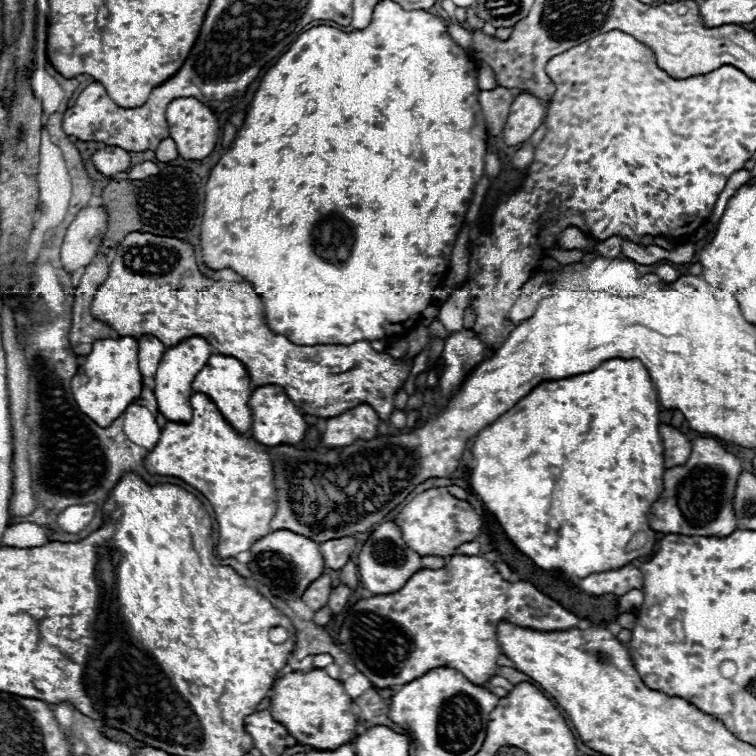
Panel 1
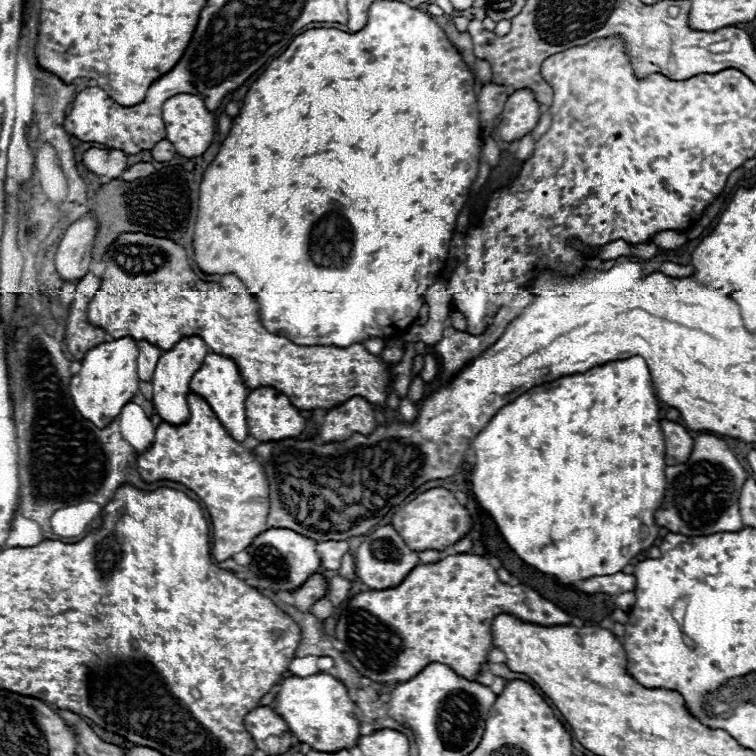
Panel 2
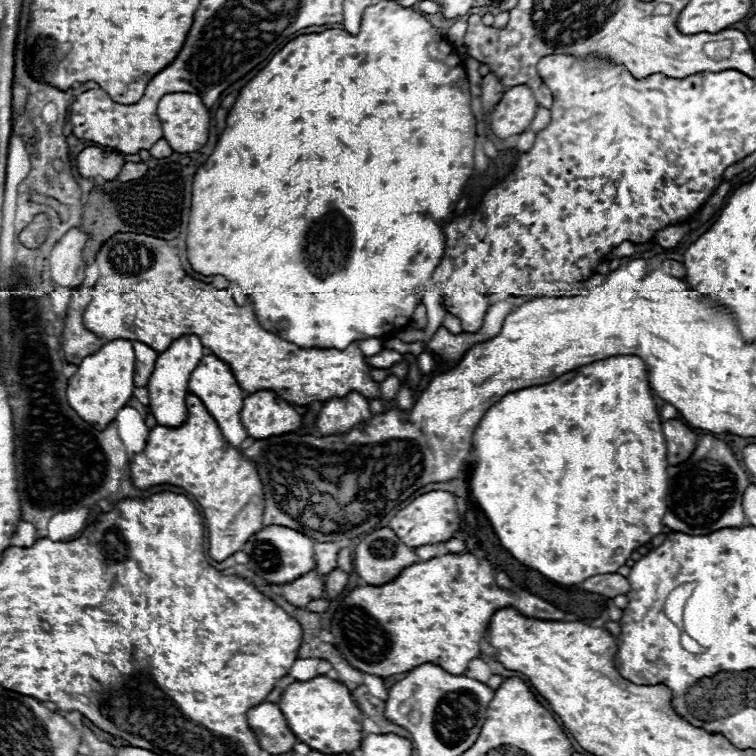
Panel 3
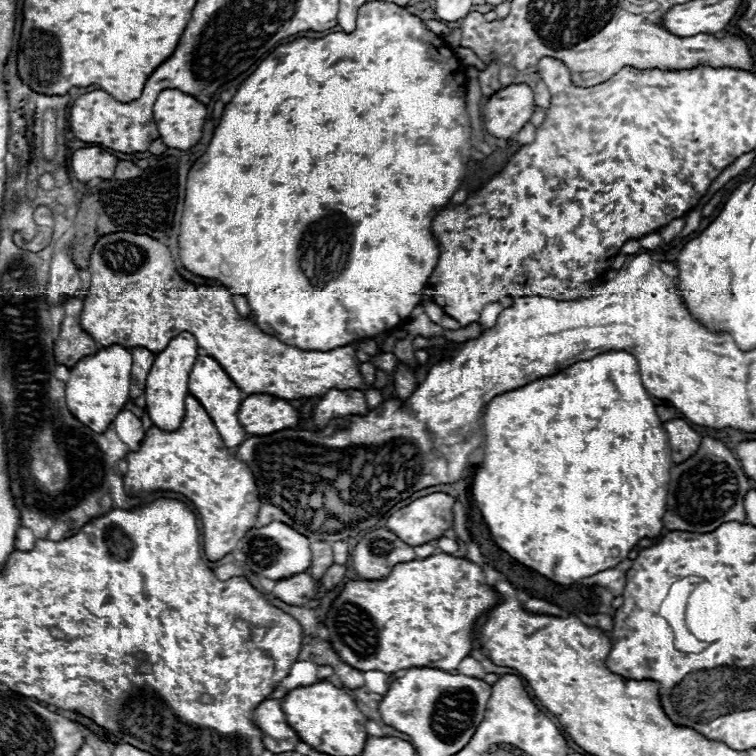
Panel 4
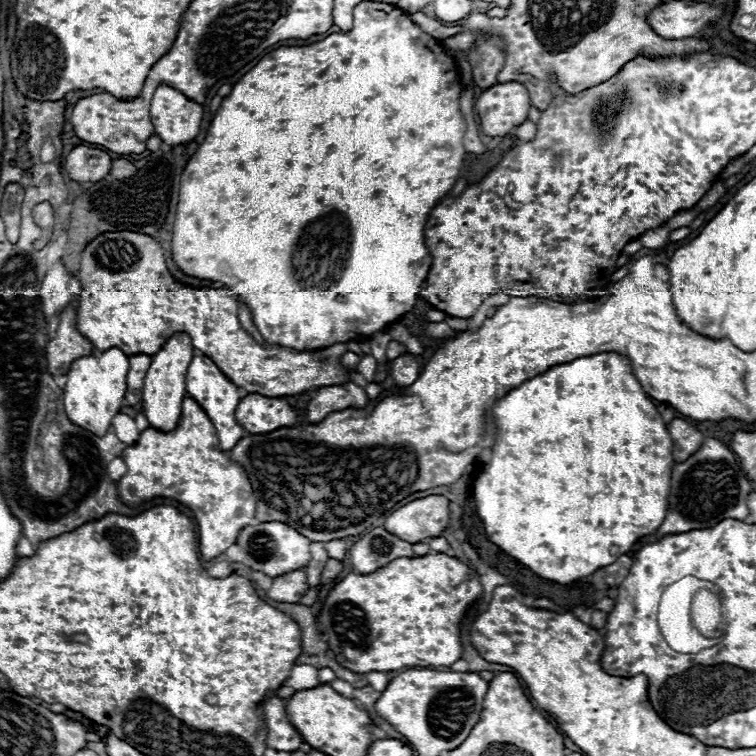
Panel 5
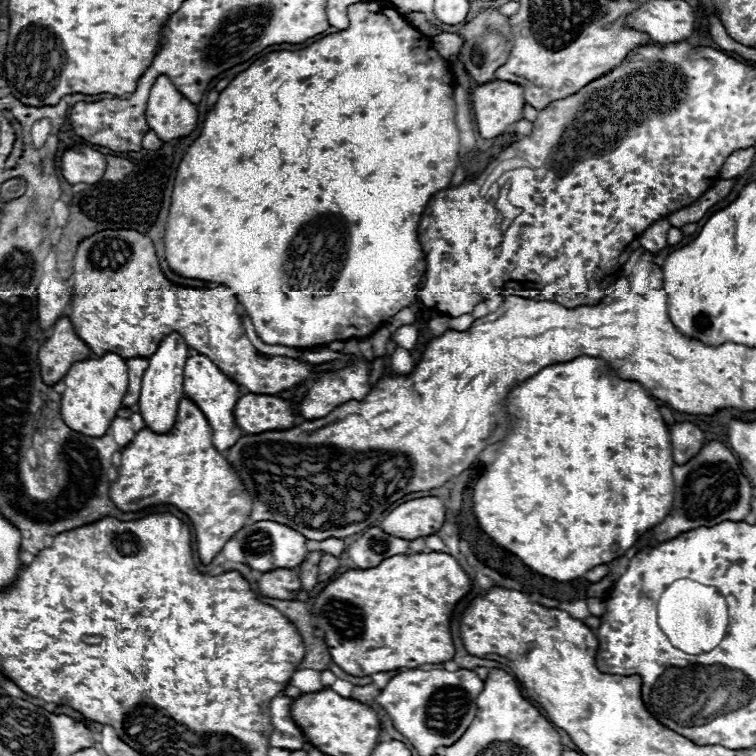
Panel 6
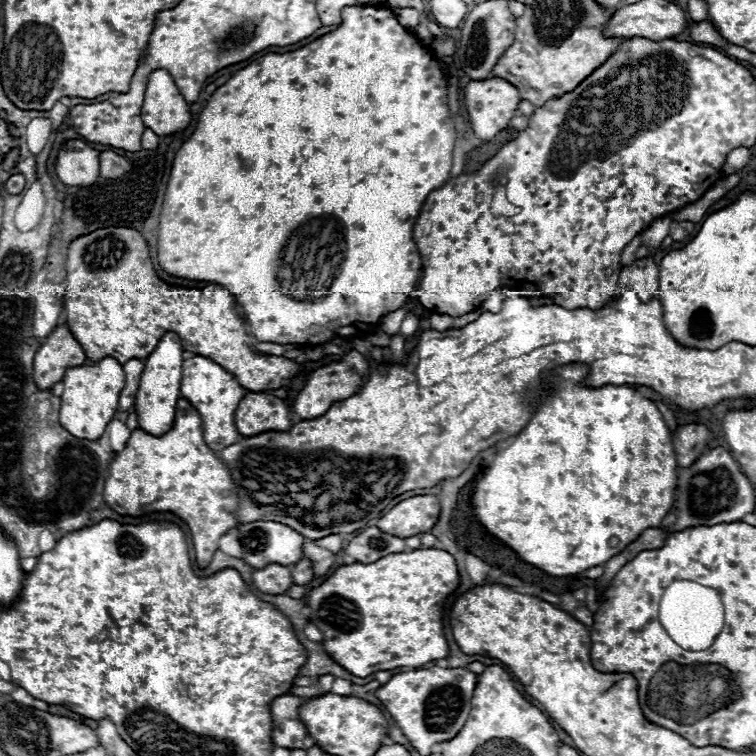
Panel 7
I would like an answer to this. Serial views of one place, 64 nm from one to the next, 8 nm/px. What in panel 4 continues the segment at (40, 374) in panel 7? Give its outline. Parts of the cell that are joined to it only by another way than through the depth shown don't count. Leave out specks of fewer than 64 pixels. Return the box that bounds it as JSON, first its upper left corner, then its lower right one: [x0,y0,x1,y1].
[54,294,100,366]

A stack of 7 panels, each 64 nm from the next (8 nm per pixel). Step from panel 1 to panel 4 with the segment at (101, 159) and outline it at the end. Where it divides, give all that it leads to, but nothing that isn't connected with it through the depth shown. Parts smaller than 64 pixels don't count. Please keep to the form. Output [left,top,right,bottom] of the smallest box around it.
[70,146,118,182]

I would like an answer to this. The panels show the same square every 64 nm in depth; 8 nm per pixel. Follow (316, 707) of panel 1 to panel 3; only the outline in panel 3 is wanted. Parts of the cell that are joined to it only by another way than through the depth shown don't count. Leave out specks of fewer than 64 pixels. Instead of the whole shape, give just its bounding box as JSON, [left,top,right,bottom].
[278,676,362,754]

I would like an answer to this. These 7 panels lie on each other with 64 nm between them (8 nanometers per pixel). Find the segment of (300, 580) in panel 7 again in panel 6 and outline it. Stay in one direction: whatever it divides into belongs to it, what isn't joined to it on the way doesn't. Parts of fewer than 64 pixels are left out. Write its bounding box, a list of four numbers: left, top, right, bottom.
[298,550,322,592]

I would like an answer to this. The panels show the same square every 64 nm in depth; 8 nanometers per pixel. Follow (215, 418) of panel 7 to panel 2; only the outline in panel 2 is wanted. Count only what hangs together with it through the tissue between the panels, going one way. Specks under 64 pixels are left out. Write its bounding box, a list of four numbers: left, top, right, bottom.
[190,354,250,442]

